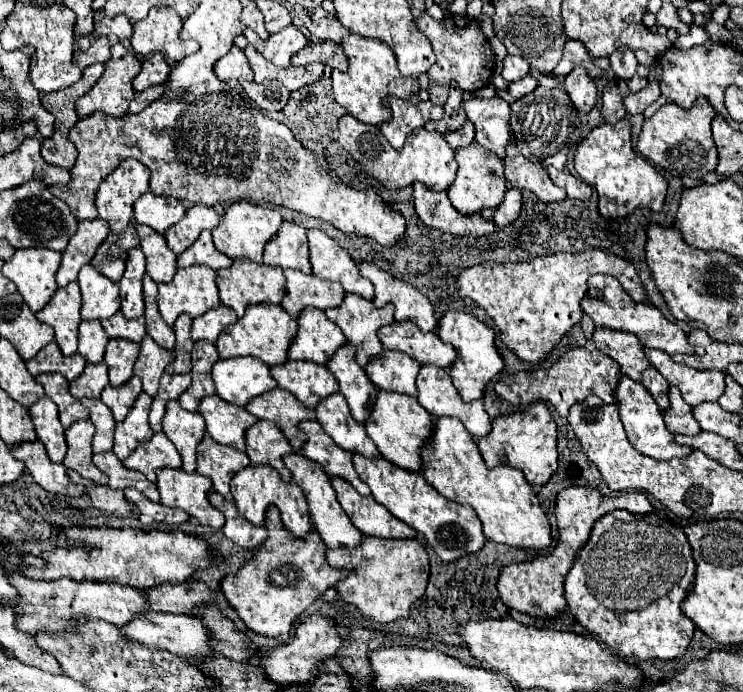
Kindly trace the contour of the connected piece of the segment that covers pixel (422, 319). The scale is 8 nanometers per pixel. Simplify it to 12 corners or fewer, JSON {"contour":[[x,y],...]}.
{"contour":[[372,263],[360,275],[374,283],[374,305],[394,303],[396,321],[436,329],[434,307],[418,289]]}

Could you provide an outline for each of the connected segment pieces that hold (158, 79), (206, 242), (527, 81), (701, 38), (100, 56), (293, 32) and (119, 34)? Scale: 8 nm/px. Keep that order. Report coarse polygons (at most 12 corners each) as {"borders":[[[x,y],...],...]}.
{"borders":[[[154,53],[142,63],[132,81],[134,91],[144,91],[168,79],[164,55]],[[210,231],[178,257],[178,267],[230,267],[232,259],[218,253]],[[532,75],[510,83],[508,93],[514,99],[532,93],[538,87]],[[690,25],[690,31],[678,37],[678,49],[704,45],[710,35],[704,25]],[[98,37],[86,51],[74,53],[80,69],[110,61],[106,37]],[[294,25],[270,35],[256,51],[278,67],[290,67],[308,41]],[[94,13],[94,25],[116,39],[130,39],[132,25],[124,15]]]}

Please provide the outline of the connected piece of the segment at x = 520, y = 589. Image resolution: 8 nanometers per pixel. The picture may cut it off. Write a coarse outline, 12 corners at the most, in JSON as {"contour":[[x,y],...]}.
{"contour":[[592,487],[556,497],[558,545],[502,569],[498,595],[536,619],[566,611],[564,577],[594,521],[656,511],[640,491]]}

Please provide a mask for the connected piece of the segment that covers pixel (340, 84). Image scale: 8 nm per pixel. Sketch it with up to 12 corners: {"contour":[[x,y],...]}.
{"contour":[[346,35],[333,69],[336,103],[362,123],[388,121],[388,95],[428,101],[392,49]]}

